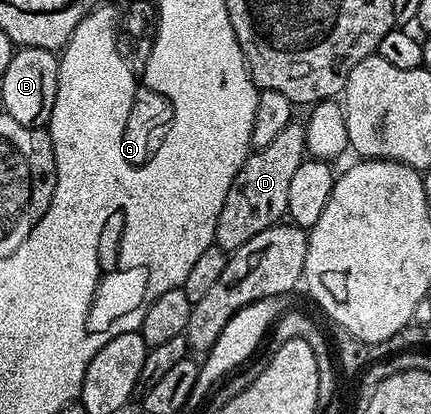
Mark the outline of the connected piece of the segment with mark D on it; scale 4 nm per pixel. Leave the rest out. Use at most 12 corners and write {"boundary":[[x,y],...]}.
{"boundary":[[306,130],[251,151],[214,235],[227,254],[286,216]]}

